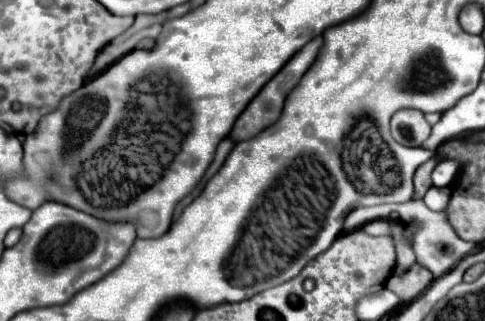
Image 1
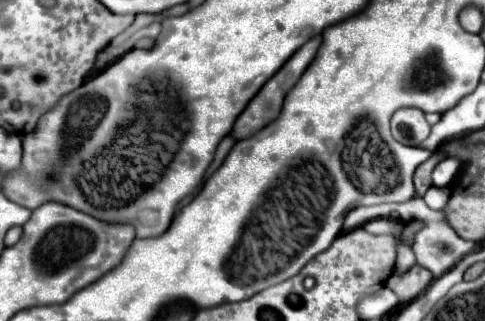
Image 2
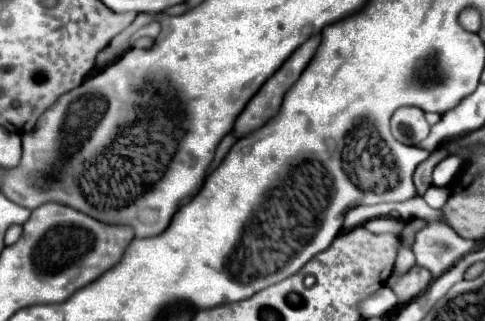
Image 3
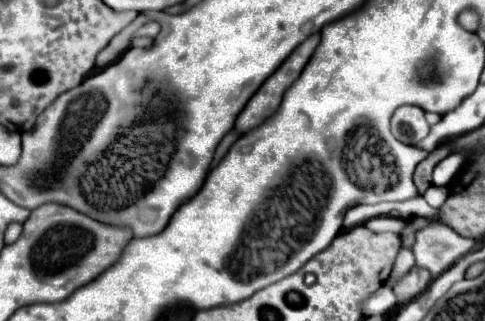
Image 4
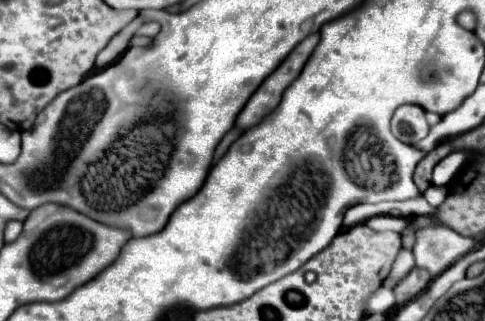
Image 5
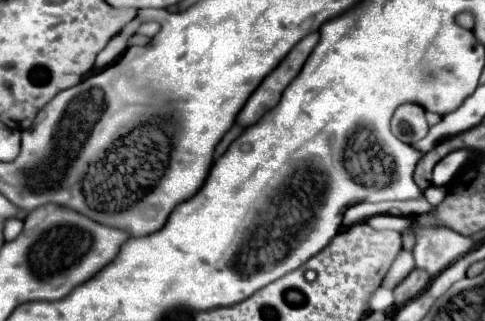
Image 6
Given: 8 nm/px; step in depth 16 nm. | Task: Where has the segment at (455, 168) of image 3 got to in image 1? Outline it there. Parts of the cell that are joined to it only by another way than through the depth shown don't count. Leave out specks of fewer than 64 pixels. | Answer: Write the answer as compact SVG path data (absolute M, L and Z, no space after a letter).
M442 160L434 168L431 179L432 185L436 188L448 186L459 172L459 165L453 160Z

